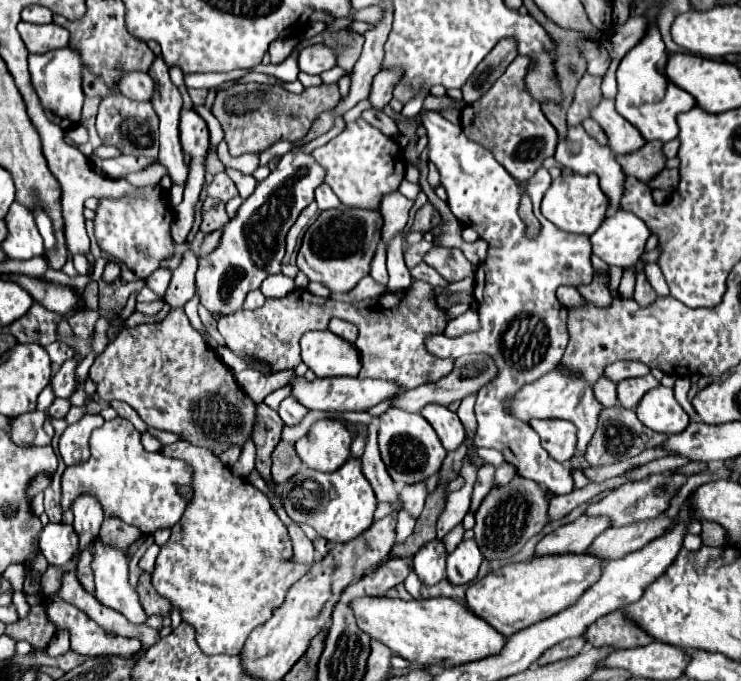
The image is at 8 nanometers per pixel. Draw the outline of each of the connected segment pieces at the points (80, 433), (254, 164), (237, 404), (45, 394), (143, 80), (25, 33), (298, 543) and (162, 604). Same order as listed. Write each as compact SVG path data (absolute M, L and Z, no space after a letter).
M85 414L79 422L67 426L67 430L63 432L61 440L59 440L59 454L63 458L63 462L67 466L73 466L73 464L81 464L85 460L89 460L89 438L91 438L91 432L95 428L99 428L105 420L97 414L97 416L91 416L91 414Z
M225 142L219 144L219 160L223 162L225 168L235 168L235 170L239 170L243 174L253 174L259 168L259 154L249 152L249 154L243 154L243 156L233 158L227 152L227 144Z
M187 250L181 264L173 272L171 286L167 290L167 304L171 312L165 320L155 324L139 324L135 328L127 328L119 332L119 336L107 344L105 352L93 362L89 376L97 384L97 394L103 402L121 400L135 408L141 420L153 428L175 432L181 440L187 440L195 446L205 446L213 454L221 454L231 446L243 448L247 440L253 436L253 426L257 420L257 404L237 386L233 380L233 372L219 360L219 356L203 342L203 338L191 328L183 306L195 296L195 272L197 272L197 256L193 250Z
M51 384L39 394L39 398L37 398L37 410L41 410L41 412L45 412L49 406L51 406L51 402L55 400L55 394L51 392Z
M123 72L119 78L119 90L131 100L149 100L153 92L153 80L145 72Z
M19 22L17 30L31 54L45 54L69 44L69 32L57 24Z
M289 526L289 536L293 540L293 558L291 562L295 564L313 564L315 562L315 548L311 540L303 534L299 526Z
M141 574L139 584L137 584L137 592L139 592L141 604L143 604L143 610L147 612L147 616L153 616L153 614L169 616L169 612L171 612L171 602L165 600L163 596L159 596L159 594L153 590L151 576L149 576L149 574Z

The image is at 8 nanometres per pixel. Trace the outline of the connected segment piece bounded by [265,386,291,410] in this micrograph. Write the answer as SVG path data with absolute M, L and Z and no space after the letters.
M283 386L283 388L275 390L275 392L271 392L271 394L265 398L265 404L267 404L269 408L273 408L273 410L279 410L279 404L281 404L289 394L291 394L291 388L289 388L289 386Z

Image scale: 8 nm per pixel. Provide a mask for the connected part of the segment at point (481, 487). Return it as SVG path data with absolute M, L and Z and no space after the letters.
M485 464L478 470L475 492L473 492L471 498L471 510L477 510L481 500L490 492L494 482L495 469L495 466Z

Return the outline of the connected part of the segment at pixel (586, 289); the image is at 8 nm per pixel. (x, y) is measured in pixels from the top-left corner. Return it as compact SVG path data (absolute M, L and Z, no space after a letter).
M594 272L593 280L588 285L580 285L577 290L579 293L595 306L609 306L612 296L609 290L610 281L604 274Z

